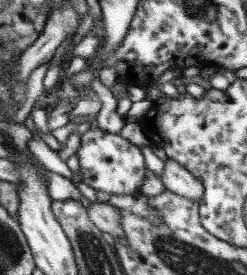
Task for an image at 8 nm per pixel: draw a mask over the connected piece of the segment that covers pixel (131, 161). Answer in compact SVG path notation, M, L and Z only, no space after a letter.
M100 127L88 129L81 136L78 156L83 183L94 188L98 194L107 198L111 194L132 194L138 196L146 178L146 162L141 147L132 144L126 137L109 133Z

